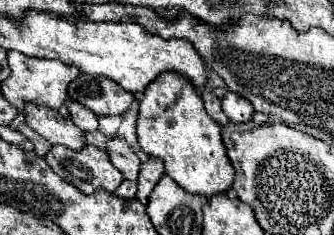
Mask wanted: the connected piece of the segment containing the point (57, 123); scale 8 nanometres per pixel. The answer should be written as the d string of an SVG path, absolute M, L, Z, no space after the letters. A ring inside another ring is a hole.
M26 102L24 118L26 124L42 138L46 138L50 144L62 144L72 150L84 146L84 132L76 128L70 118L62 118L58 110Z

